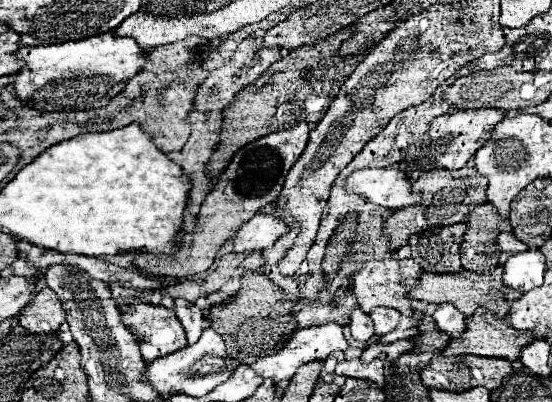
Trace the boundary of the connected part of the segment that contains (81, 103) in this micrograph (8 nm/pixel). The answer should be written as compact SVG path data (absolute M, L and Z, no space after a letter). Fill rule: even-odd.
M102 33L84 41L66 41L46 47L22 47L16 57L28 65L16 73L16 95L24 99L62 101L62 109L94 109L108 105L146 65L146 51L140 49L136 39L118 37L116 33Z

